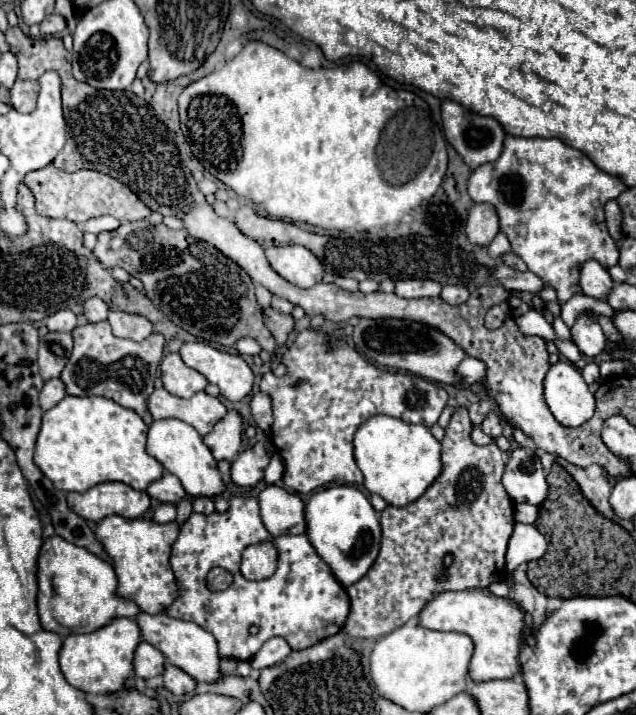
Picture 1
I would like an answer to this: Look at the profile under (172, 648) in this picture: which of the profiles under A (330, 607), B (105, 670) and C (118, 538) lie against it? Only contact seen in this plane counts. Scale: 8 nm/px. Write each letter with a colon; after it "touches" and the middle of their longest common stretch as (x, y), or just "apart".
A: touches (201, 627)
B: touches (139, 629)
C: touches (153, 613)

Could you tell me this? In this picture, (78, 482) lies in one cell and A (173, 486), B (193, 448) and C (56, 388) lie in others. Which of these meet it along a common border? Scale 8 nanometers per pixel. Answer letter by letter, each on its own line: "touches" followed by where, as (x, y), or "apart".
A: touches (155, 480)
B: touches (151, 454)
C: touches (56, 403)

